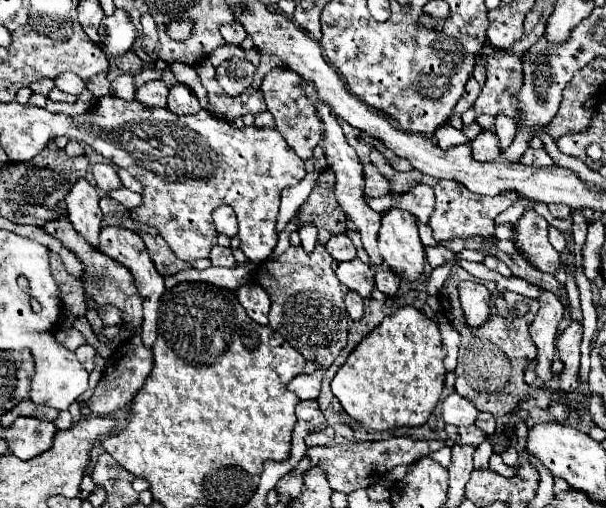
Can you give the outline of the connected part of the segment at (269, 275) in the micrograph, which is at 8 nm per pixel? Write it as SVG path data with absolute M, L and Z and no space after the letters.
M317 243L313 253L305 253L303 247L289 247L283 255L279 255L273 261L259 263L255 267L255 283L263 287L271 299L271 311L269 311L269 327L273 331L279 331L281 337L295 347L305 357L305 373L313 373L315 369L327 369L337 359L339 351L347 345L347 313L345 313L345 291L339 283L337 275L331 269L331 255L327 253L323 243Z

